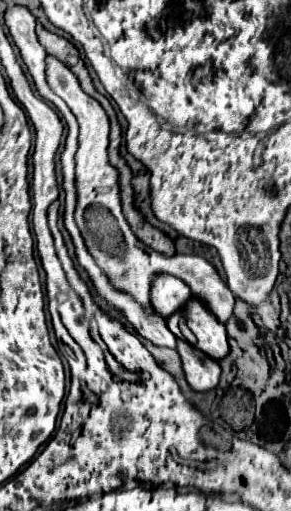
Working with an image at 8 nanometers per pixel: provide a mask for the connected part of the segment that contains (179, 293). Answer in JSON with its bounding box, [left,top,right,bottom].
[150,273,192,317]

